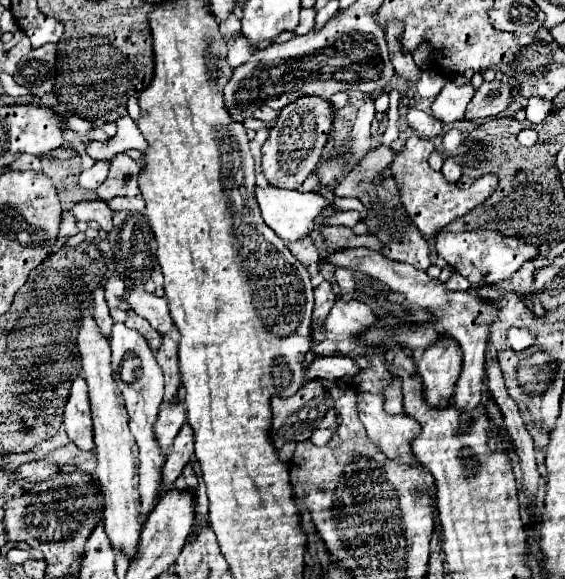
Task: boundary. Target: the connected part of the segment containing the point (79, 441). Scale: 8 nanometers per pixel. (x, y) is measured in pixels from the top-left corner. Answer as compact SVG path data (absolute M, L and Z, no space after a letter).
M76 378L72 384L72 394L68 398L64 410L64 426L68 438L80 448L94 452L94 428L92 428L92 412L88 400L88 386L82 378Z

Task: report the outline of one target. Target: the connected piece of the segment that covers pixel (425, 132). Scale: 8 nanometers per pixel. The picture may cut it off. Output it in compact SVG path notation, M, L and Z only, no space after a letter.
M410 110L408 112L408 126L414 132L418 132L418 136L422 136L422 138L434 138L434 136L442 134L444 124L422 110Z

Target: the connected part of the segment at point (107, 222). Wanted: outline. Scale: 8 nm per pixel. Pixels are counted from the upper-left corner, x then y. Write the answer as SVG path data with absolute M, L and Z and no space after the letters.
M84 200L84 202L76 202L72 206L72 212L74 212L76 220L96 222L106 232L112 230L112 210L108 208L108 204L104 200Z

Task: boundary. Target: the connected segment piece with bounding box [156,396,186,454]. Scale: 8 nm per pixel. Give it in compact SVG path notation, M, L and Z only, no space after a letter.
M176 396L172 402L168 402L164 410L160 410L160 416L156 420L156 436L164 454L172 446L172 440L176 438L184 422L186 422L186 408L184 402Z

